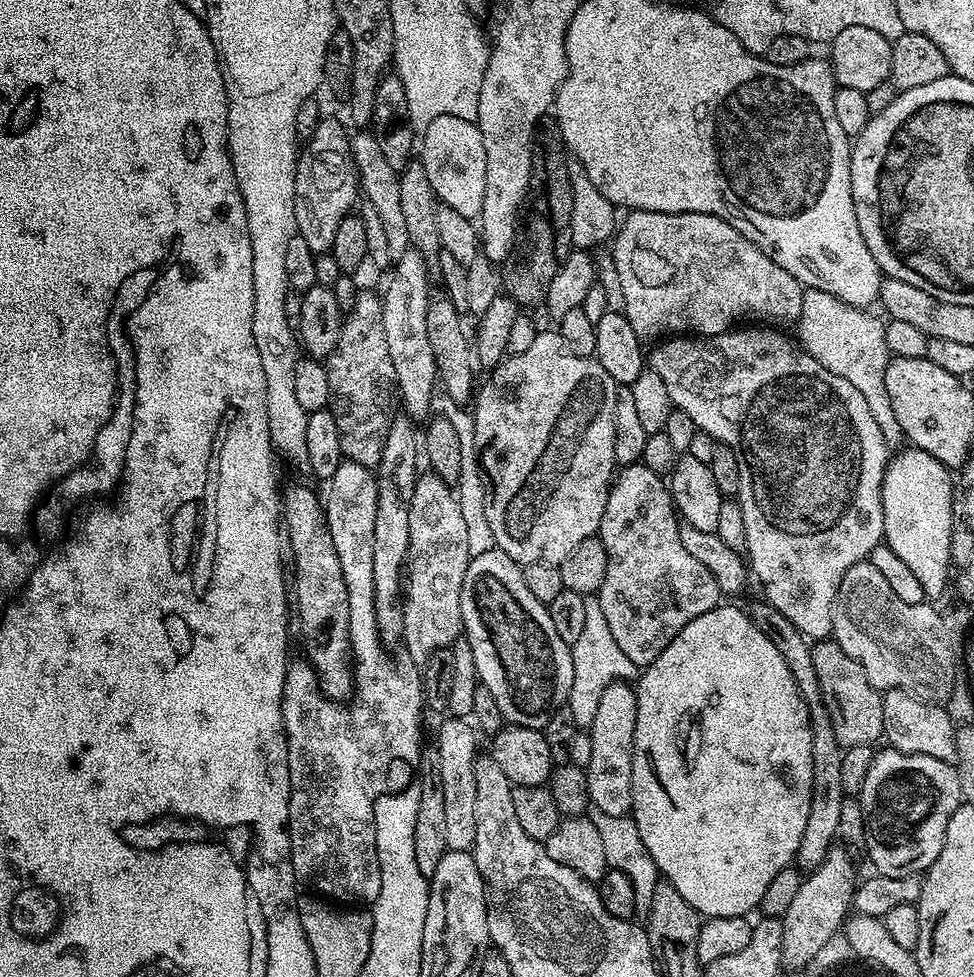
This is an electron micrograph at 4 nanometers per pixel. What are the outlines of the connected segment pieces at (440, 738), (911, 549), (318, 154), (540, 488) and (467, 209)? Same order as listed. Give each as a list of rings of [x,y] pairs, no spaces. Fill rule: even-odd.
[[[447,718],[436,732],[434,747],[438,750],[442,803],[444,803],[446,846],[449,852],[467,852],[474,846],[474,833],[478,830],[478,797],[474,787],[474,762],[478,755],[478,732],[467,719]]]
[[[905,447],[897,451],[889,459],[888,469],[884,471],[882,482],[882,514],[884,515],[883,543],[898,554],[905,564],[918,578],[925,597],[929,601],[936,599],[950,588],[950,569],[952,562],[952,490],[954,487],[953,473],[938,458],[932,458],[921,448]]]
[[[321,119],[314,134],[307,137],[308,144],[299,149],[296,157],[296,185],[294,186],[294,214],[296,231],[306,238],[306,246],[317,254],[329,251],[334,234],[342,218],[346,218],[357,207],[360,178],[356,174],[356,163],[348,151],[350,132],[336,120]]]
[[[559,331],[539,333],[534,338],[534,343],[522,354],[509,355],[491,369],[488,381],[479,385],[474,396],[476,412],[472,416],[472,433],[474,434],[474,456],[480,459],[480,472],[478,471],[478,483],[484,488],[486,506],[486,522],[490,522],[490,534],[494,534],[494,545],[501,552],[505,552],[514,563],[521,566],[525,564],[555,564],[559,566],[578,546],[578,542],[586,542],[586,538],[597,535],[602,522],[602,514],[606,510],[608,501],[608,489],[614,479],[614,473],[618,465],[614,458],[614,402],[616,401],[617,385],[606,370],[595,358],[591,356],[579,356],[566,351],[566,342],[562,342]]]
[[[450,116],[434,118],[419,137],[418,159],[426,170],[426,178],[430,178],[430,186],[434,190],[437,201],[450,206],[450,210],[458,210],[462,218],[475,221],[482,210],[482,198],[486,198],[486,150],[478,138],[475,123],[465,118]]]

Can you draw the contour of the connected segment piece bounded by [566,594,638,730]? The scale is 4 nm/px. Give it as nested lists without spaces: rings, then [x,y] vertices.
[[[599,595],[585,596],[586,619],[584,628],[578,637],[578,642],[570,645],[574,658],[574,686],[568,695],[566,707],[570,714],[574,714],[574,722],[577,729],[587,730],[592,727],[594,714],[598,711],[598,702],[602,699],[602,692],[606,686],[617,682],[632,682],[637,679],[638,669],[622,649],[618,647],[618,641],[606,623],[606,614],[602,614]]]

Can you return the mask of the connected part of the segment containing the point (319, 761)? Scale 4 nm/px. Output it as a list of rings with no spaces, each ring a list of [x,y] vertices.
[[[343,459],[334,474],[323,481],[322,503],[324,517],[330,530],[330,538],[334,542],[334,550],[338,550],[338,562],[342,562],[342,574],[346,578],[346,590],[350,594],[350,630],[348,637],[352,643],[352,663],[354,665],[354,695],[350,703],[329,700],[322,694],[320,683],[316,677],[316,671],[312,669],[307,659],[293,659],[286,670],[284,679],[284,697],[280,700],[282,714],[284,715],[284,733],[288,736],[288,769],[290,770],[290,794],[288,795],[288,841],[292,847],[292,869],[296,872],[297,881],[301,885],[309,884],[313,893],[327,898],[333,902],[351,902],[356,906],[371,906],[378,898],[378,890],[382,890],[382,874],[378,862],[378,850],[376,849],[376,831],[374,830],[374,802],[382,795],[393,792],[403,792],[409,784],[417,779],[420,767],[420,711],[425,711],[424,686],[422,672],[417,665],[407,658],[401,658],[395,664],[388,657],[389,649],[378,634],[378,622],[374,610],[374,517],[378,510],[378,486],[376,485],[375,471],[366,466],[360,466],[358,462]]]

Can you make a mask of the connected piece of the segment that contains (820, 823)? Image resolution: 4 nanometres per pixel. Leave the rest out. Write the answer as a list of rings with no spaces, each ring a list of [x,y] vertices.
[[[757,598],[752,605],[747,605],[746,611],[749,618],[778,646],[778,654],[786,658],[786,666],[790,666],[790,674],[803,694],[808,707],[808,717],[812,723],[812,737],[810,738],[810,762],[812,763],[812,797],[810,798],[810,818],[806,818],[806,830],[802,833],[802,842],[798,842],[795,863],[801,869],[811,870],[816,868],[826,858],[826,854],[837,841],[838,817],[842,815],[842,802],[846,793],[842,786],[842,754],[838,738],[834,734],[834,726],[830,722],[830,714],[826,710],[826,702],[818,686],[818,673],[814,670],[814,658],[807,636],[786,618],[777,608],[763,598]]]

